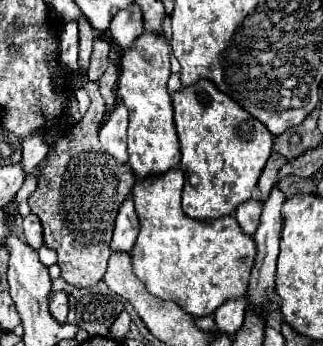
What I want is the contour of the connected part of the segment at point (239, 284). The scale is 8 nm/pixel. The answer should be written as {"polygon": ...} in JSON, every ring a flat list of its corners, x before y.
{"polygon":[[181,169,163,173,163,177,155,181,135,183,133,199,141,231,131,251,133,269,155,297,177,303,193,317,205,317,223,303,247,295,249,273,257,259,257,245,251,235,241,231,237,219,231,215,213,221,189,219,181,211,183,183,185,175]]}

